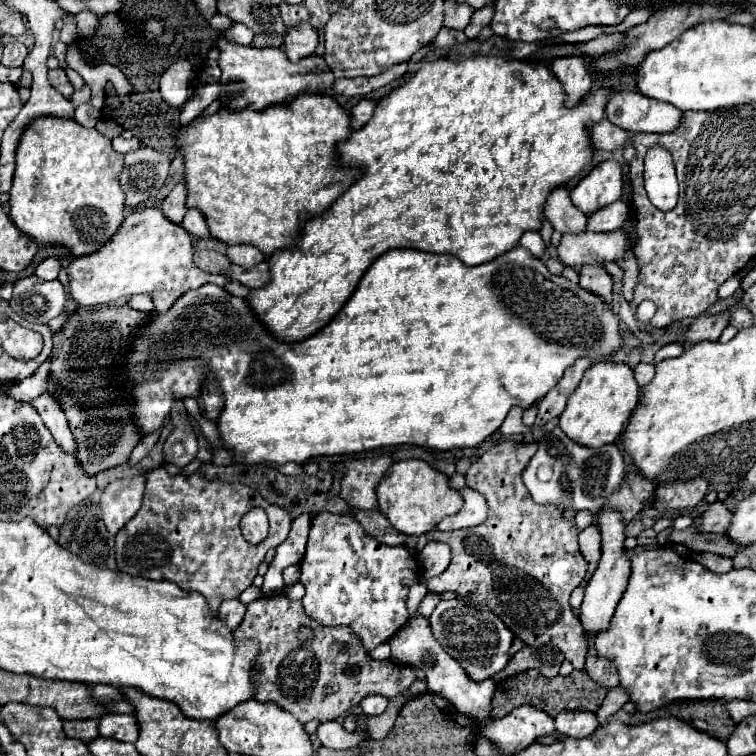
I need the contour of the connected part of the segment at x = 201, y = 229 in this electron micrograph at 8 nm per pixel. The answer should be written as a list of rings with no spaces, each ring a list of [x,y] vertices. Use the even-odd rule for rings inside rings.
[[[192,208],[192,210],[186,212],[182,226],[184,226],[184,230],[186,230],[188,234],[192,234],[194,238],[210,238],[206,220],[204,220],[204,216],[200,214],[200,210],[196,210],[196,208]]]

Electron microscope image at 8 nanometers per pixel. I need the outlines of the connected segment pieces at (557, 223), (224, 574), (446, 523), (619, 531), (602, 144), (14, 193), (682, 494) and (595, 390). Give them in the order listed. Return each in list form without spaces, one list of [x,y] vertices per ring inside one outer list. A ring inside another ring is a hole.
[[[558,186],[548,194],[548,200],[544,204],[544,216],[552,222],[554,230],[562,234],[586,230],[586,214],[572,204],[566,186]]]
[[[160,466],[148,472],[144,504],[140,512],[116,534],[116,562],[118,570],[124,570],[128,574],[142,574],[152,580],[170,580],[188,592],[200,592],[208,600],[210,610],[216,612],[224,600],[238,598],[252,584],[254,576],[258,574],[258,566],[264,562],[266,552],[286,540],[290,524],[292,516],[286,508],[268,504],[256,490],[244,484],[228,484],[220,480],[212,482],[206,480],[200,472],[194,472],[190,476],[172,476]],[[254,506],[262,508],[270,520],[268,538],[256,546],[246,542],[240,532],[242,516]]]
[[[462,488],[460,496],[464,498],[464,506],[458,514],[444,518],[438,528],[440,530],[460,530],[460,528],[470,528],[470,526],[478,526],[480,522],[484,522],[484,518],[488,518],[488,504],[484,502],[484,498],[480,494],[476,494],[470,488]]]
[[[600,510],[598,514],[600,514],[598,528],[602,534],[602,558],[586,586],[586,596],[584,596],[584,602],[580,608],[580,620],[590,634],[598,634],[600,630],[604,630],[604,626],[608,626],[608,622],[614,614],[614,608],[620,602],[620,598],[628,586],[628,578],[630,578],[630,558],[624,554],[624,540],[626,540],[624,518],[618,510]]]
[[[600,120],[588,126],[590,142],[596,150],[618,150],[624,148],[630,140],[630,134],[618,126],[612,126],[608,120]]]
[[[38,116],[22,132],[16,146],[16,170],[10,188],[10,218],[12,222],[36,242],[60,242],[74,256],[98,250],[118,230],[124,220],[124,192],[120,190],[118,176],[124,156],[112,148],[112,142],[96,128],[84,128],[72,118]]]
[[[696,476],[688,482],[670,482],[656,488],[654,494],[654,508],[656,510],[684,510],[694,508],[706,494],[708,480]]]
[[[598,362],[584,372],[582,382],[570,394],[566,410],[560,416],[560,430],[574,442],[588,448],[612,444],[624,432],[624,422],[628,422],[636,404],[638,404],[638,386],[632,368],[616,362]]]

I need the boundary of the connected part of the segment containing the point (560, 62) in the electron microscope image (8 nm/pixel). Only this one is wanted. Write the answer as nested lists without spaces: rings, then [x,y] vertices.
[[[558,58],[552,64],[552,72],[566,92],[566,108],[578,106],[590,94],[594,78],[582,58]]]

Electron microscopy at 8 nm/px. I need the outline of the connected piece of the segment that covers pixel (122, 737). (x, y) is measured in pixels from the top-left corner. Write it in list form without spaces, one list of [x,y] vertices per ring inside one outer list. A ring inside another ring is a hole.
[[[108,714],[98,722],[100,736],[114,738],[120,742],[136,742],[138,740],[138,720],[132,714]]]

